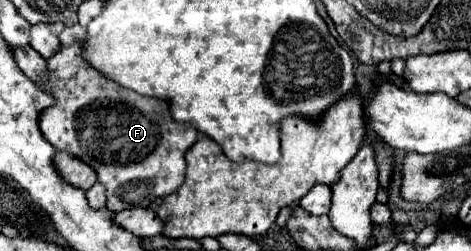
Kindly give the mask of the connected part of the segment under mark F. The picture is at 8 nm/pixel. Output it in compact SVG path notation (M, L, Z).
M79 24L65 28L59 34L61 50L47 60L49 82L39 86L55 96L57 104L43 110L39 118L39 128L49 144L57 150L67 150L77 156L85 164L93 166L99 182L107 188L107 208L113 212L121 212L133 206L149 206L155 198L165 196L167 192L175 192L175 188L183 186L185 180L185 152L197 140L197 128L185 122L173 120L169 106L165 100L141 96L133 90L127 90L115 84L109 76L103 76L99 70L91 68L87 60L83 60L83 44L87 40L87 30Z

